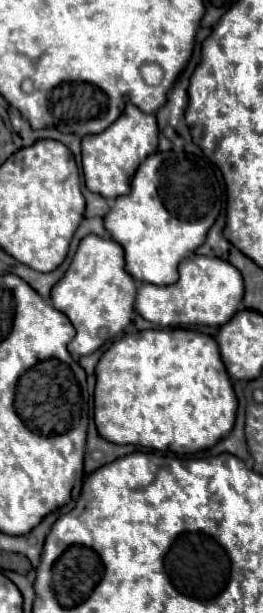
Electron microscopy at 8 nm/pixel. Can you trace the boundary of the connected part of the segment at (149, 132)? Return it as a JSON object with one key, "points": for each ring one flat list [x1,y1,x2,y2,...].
{"points":[[125,107,125,111,119,115,119,119,109,125,101,135,85,135,81,139,81,151,83,151,83,175,85,185,89,191,109,197,121,197,129,193,131,179,137,171,137,167,157,151,157,121,155,115,143,113,139,107]]}

